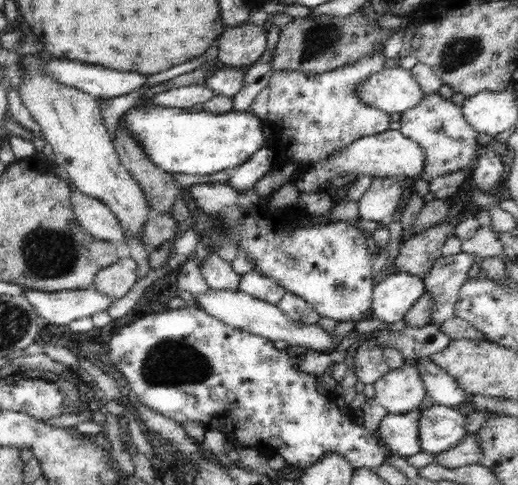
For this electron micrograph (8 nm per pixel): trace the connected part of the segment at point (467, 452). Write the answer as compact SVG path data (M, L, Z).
M477 432L466 435L453 449L447 449L447 451L435 454L437 464L455 469L467 464L479 463L481 457L483 457L479 440Z

